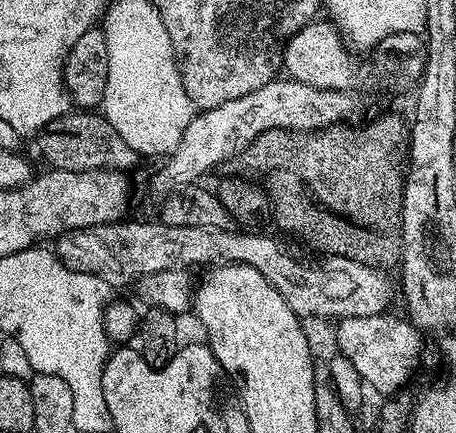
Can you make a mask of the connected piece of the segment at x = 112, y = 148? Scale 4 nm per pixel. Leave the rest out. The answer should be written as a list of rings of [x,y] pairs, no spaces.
[[[72,110],[57,118],[48,128],[44,128],[37,137],[39,148],[52,169],[60,168],[70,172],[88,172],[113,168],[117,172],[130,173],[131,167],[141,160],[139,153],[113,130],[106,116],[95,110]]]

